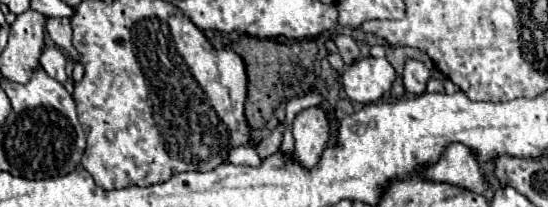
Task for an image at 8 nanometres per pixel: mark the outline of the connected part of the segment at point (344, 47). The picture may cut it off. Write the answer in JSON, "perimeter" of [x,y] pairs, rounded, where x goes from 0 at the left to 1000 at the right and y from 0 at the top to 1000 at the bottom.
{"perimeter":[[[615,174],[611,213],[615,213],[615,232],[622,251],[622,280],[626,280],[626,300],[633,319],[641,319],[655,280],[655,222],[648,213],[644,184],[637,184],[637,174]]]}

